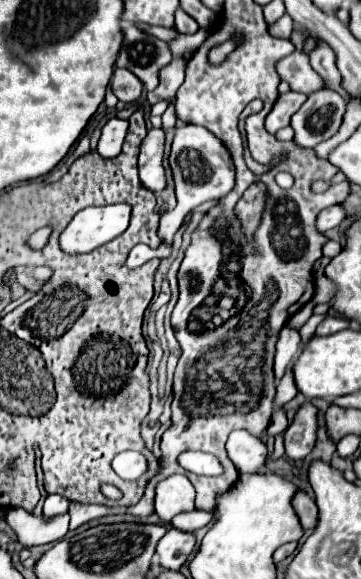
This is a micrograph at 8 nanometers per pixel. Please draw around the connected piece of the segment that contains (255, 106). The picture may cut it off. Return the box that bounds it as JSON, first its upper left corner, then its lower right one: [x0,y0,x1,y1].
[238,100,262,139]

